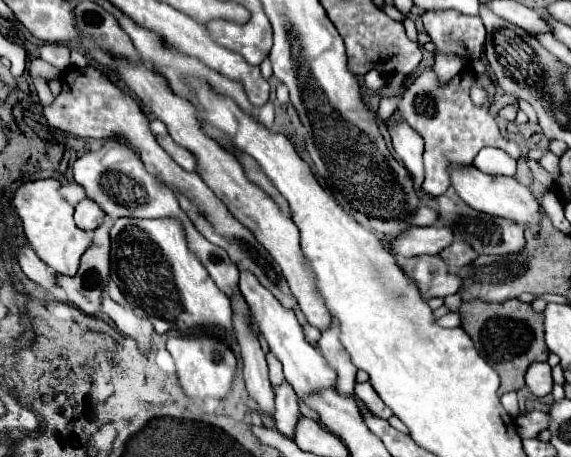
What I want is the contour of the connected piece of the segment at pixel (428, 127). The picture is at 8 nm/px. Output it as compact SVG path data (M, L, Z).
M423 72L401 96L399 100L399 112L401 116L411 122L411 126L425 138L425 182L423 182L423 192L431 196L439 196L447 192L449 182L449 164L459 162L459 164L471 164L477 152L485 146L495 146L505 150L509 156L515 160L521 158L523 150L517 142L507 140L501 136L495 118L489 114L489 104L485 106L475 106L469 98L469 88L479 84L477 74L461 72L451 82L441 84L435 78L435 72Z

